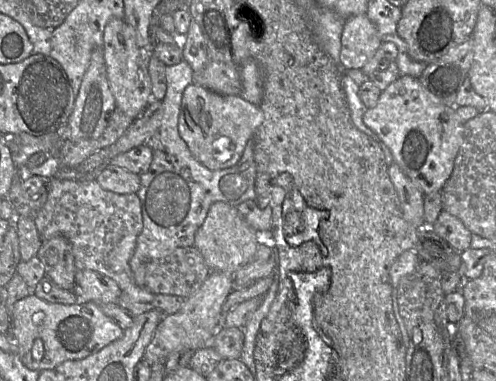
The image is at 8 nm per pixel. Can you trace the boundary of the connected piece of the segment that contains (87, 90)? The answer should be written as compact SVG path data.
M94 48L91 53L88 68L83 75L82 82L76 96L74 109L68 120L70 140L97 139L103 133L109 115L117 108L115 98L110 89L107 67L102 48Z

